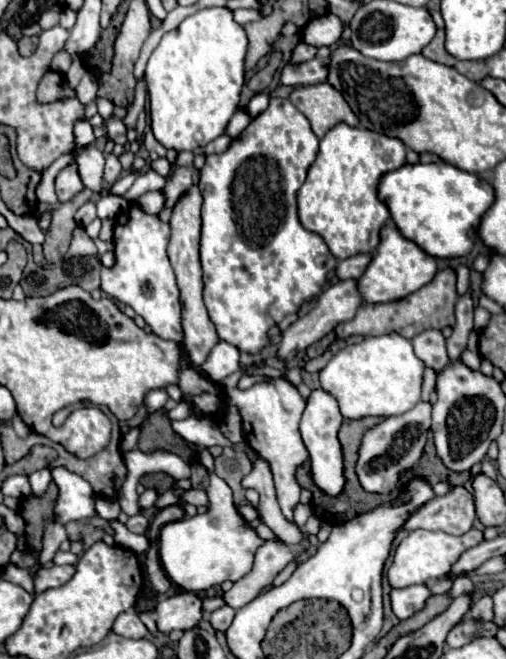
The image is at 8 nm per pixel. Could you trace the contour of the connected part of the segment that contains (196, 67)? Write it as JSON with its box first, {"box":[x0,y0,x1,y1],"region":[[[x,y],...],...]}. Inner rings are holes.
{"box":[147,8,247,152],"region":[[[207,8],[199,10],[193,16],[187,16],[177,30],[167,32],[159,46],[153,50],[147,62],[147,92],[150,100],[150,120],[153,136],[175,152],[199,150],[205,148],[211,140],[221,136],[227,128],[231,116],[239,110],[239,94],[245,74],[245,52],[247,36],[241,24],[233,20],[233,14],[227,8]]]}

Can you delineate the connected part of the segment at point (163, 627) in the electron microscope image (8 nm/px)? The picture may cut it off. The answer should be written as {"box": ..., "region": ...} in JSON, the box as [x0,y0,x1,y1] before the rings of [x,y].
{"box":[155,592,201,634],"region":[[[181,592],[161,600],[155,606],[157,614],[157,630],[161,634],[169,634],[171,630],[189,630],[199,624],[201,600],[193,592]]]}

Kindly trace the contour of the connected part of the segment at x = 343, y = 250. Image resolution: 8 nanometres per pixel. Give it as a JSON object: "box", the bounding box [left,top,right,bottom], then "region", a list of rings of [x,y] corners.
{"box":[297,122,405,260],"region":[[[339,122],[321,138],[317,160],[309,166],[307,180],[299,188],[297,202],[301,224],[321,234],[337,260],[375,252],[381,242],[381,228],[391,216],[389,208],[377,198],[377,184],[383,174],[403,164],[405,144],[401,140]]]}

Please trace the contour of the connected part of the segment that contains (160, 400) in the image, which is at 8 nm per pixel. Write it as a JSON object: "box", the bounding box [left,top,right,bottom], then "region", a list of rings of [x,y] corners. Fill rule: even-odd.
{"box":[145,388,169,412],"region":[[[161,388],[161,390],[153,390],[153,392],[149,392],[149,396],[145,398],[145,406],[149,408],[149,412],[155,412],[155,410],[159,410],[159,408],[163,408],[163,404],[167,402],[167,398],[169,398],[169,394]]]}

